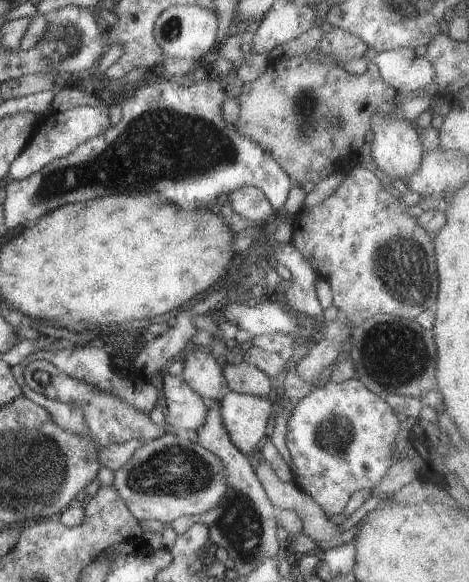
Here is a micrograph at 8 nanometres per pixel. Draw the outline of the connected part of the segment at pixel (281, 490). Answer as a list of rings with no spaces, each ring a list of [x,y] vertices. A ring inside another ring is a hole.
[[[265,460],[256,464],[255,475],[259,480],[263,491],[266,493],[268,502],[278,509],[293,510],[301,518],[303,524],[301,533],[306,534],[308,538],[312,538],[315,542],[315,546],[318,546],[323,552],[347,543],[356,535],[356,528],[359,523],[352,526],[347,531],[340,530],[338,525],[333,524],[326,519],[323,510],[312,500],[312,498],[310,498],[305,492],[300,491],[294,483],[291,481],[286,483],[278,480],[276,474],[274,474],[272,468]]]

